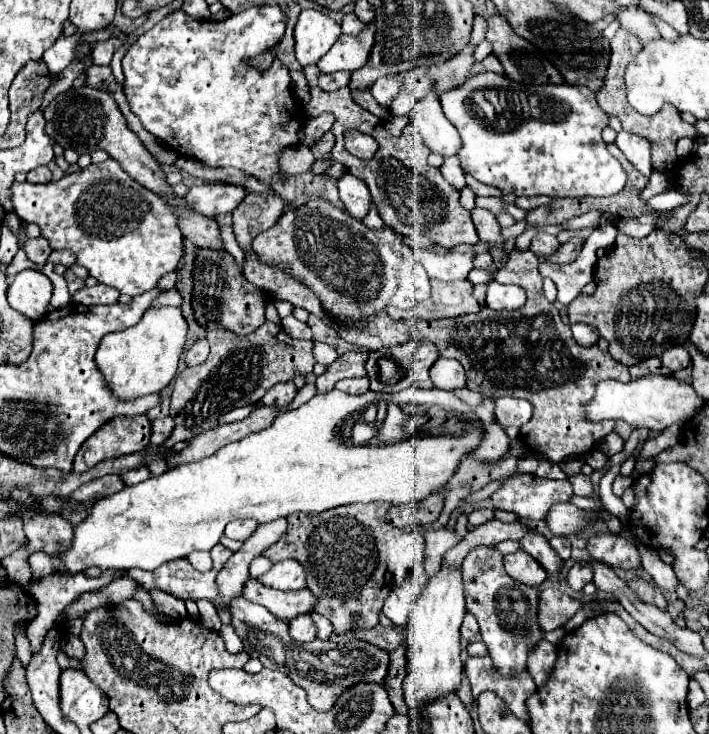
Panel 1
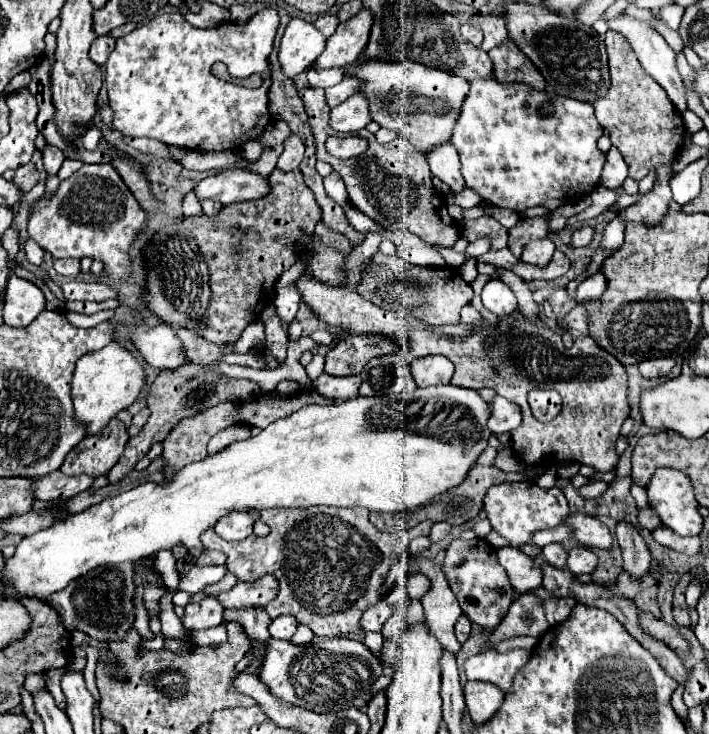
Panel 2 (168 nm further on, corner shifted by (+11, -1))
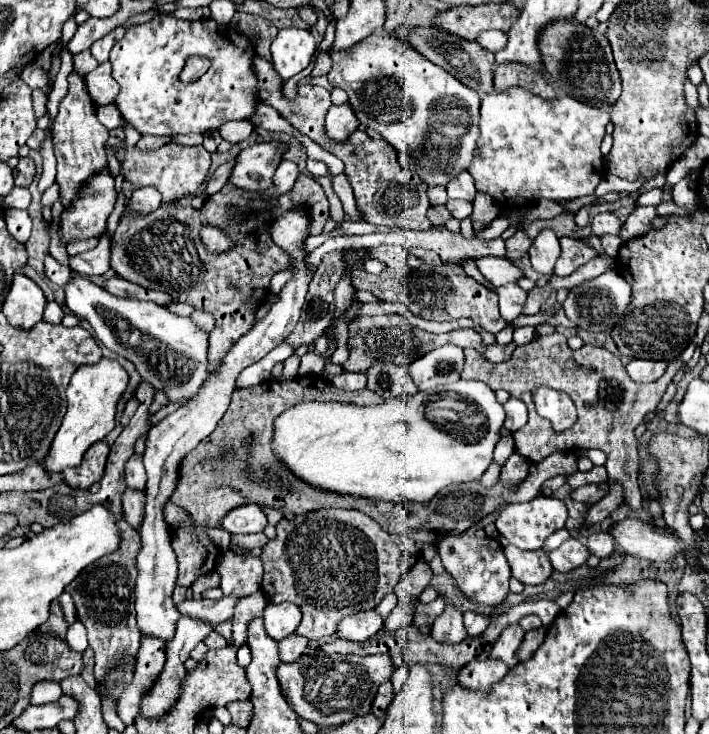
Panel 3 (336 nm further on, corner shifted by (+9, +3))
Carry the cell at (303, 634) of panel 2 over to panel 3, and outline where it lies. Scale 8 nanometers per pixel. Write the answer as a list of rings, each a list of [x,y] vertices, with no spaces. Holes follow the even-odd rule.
[[[291,634],[287,636],[285,640],[279,642],[279,656],[283,662],[291,662],[291,660],[297,660],[305,648],[307,648],[309,640],[305,636],[299,636],[299,634]]]

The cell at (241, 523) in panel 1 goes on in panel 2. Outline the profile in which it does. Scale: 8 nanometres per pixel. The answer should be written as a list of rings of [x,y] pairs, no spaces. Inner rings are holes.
[[[231,512],[215,524],[215,532],[225,540],[243,540],[253,534],[253,516],[247,512]]]

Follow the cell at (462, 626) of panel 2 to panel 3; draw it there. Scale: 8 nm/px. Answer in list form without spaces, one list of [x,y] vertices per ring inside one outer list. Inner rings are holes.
[[[465,612],[463,614],[463,624],[465,624],[465,630],[469,636],[479,636],[481,632],[485,632],[487,624],[489,624],[489,618],[481,616],[481,614],[475,614],[475,612]]]

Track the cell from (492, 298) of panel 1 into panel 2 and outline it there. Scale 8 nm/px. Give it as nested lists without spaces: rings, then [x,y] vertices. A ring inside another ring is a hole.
[[[489,280],[483,288],[483,306],[495,316],[509,316],[517,310],[517,298],[513,290],[501,280]]]

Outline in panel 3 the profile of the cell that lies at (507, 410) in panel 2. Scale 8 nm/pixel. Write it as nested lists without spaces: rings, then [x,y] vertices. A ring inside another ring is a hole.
[[[509,398],[503,406],[505,406],[505,414],[507,414],[505,428],[509,432],[515,432],[527,424],[527,406],[519,398]]]

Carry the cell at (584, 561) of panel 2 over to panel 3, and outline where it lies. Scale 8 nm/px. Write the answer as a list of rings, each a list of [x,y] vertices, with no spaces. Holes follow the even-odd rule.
[[[595,532],[587,538],[587,550],[591,556],[603,560],[615,552],[615,544],[611,544],[611,536],[607,536],[607,532]]]

